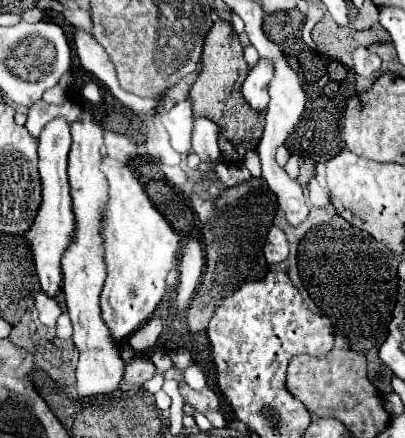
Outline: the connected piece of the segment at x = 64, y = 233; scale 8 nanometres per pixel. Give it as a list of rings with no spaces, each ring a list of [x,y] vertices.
[[[54,118],[48,122],[40,134],[40,176],[42,176],[42,206],[38,210],[38,216],[32,224],[32,228],[26,232],[26,238],[30,240],[30,248],[34,254],[36,274],[40,278],[40,288],[48,296],[56,296],[62,286],[62,272],[60,272],[60,258],[68,244],[72,242],[76,220],[72,214],[72,198],[70,198],[70,186],[68,184],[67,160],[72,144],[70,126],[64,118]]]

